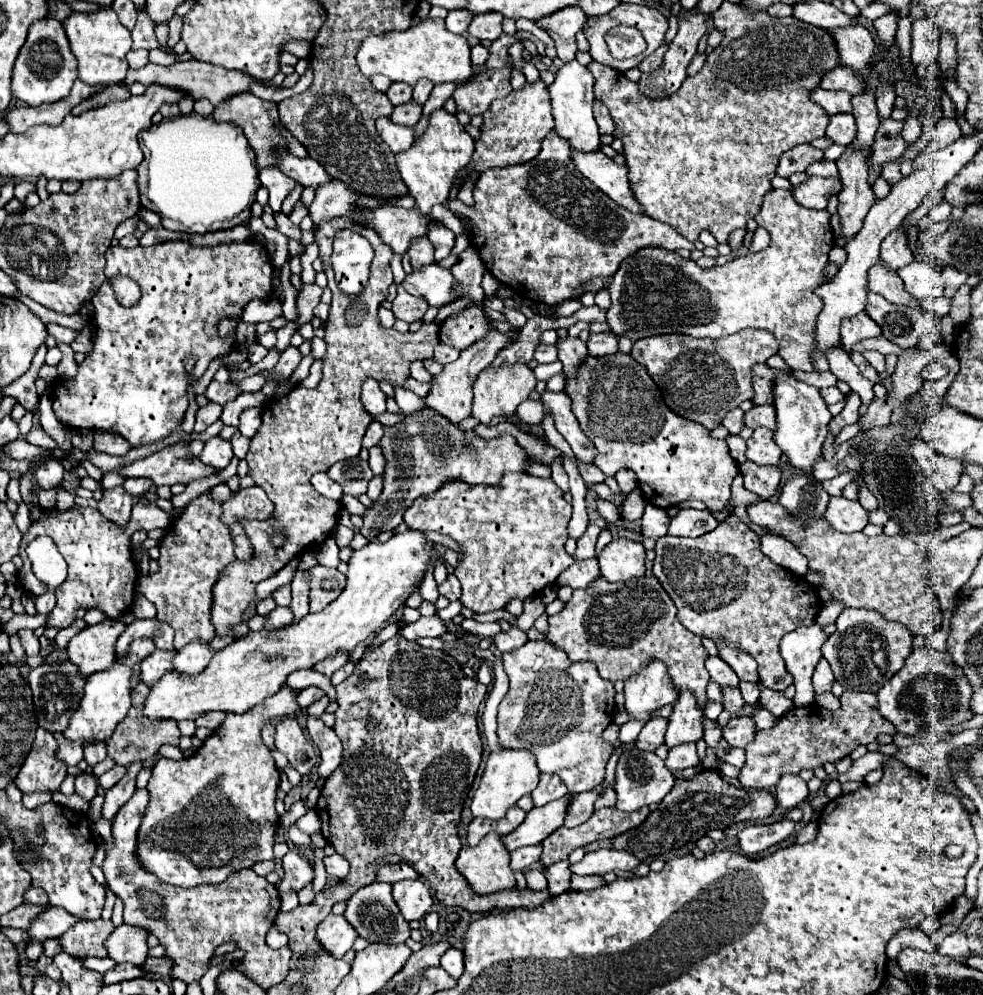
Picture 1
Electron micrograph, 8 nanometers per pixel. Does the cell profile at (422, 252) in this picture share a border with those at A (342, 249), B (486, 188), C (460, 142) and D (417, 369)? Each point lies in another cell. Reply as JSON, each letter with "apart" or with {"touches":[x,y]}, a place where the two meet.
{"A":"apart","B":"apart","C":"apart","D":"apart"}

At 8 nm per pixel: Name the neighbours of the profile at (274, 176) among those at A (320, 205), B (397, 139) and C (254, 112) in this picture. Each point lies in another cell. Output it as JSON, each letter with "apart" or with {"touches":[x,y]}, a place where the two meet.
{"A":"apart","B":"apart","C":{"touches":[268,167]}}

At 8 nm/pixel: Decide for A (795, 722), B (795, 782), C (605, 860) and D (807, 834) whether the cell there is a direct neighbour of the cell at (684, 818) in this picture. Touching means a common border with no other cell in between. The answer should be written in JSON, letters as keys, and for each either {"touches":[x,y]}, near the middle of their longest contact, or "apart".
{"A":{"touches":[759,789]},"B":{"touches":[774,797]},"C":{"touches":[624,851]},"D":"apart"}

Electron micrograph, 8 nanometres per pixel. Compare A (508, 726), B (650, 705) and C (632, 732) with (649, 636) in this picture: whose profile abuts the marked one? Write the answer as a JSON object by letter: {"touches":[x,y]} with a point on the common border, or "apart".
{"A":{"touches":[580,661]},"B":{"touches":[666,671]},"C":"apart"}

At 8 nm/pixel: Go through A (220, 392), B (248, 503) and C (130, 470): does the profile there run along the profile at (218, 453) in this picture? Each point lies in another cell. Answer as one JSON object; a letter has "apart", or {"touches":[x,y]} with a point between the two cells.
{"A":"apart","B":"apart","C":{"touches":[207,465]}}

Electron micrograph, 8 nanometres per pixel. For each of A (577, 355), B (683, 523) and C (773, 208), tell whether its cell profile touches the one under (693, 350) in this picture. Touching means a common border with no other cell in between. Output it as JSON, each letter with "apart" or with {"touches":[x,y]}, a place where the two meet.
{"A":"apart","B":"apart","C":{"touches":[714,338]}}

